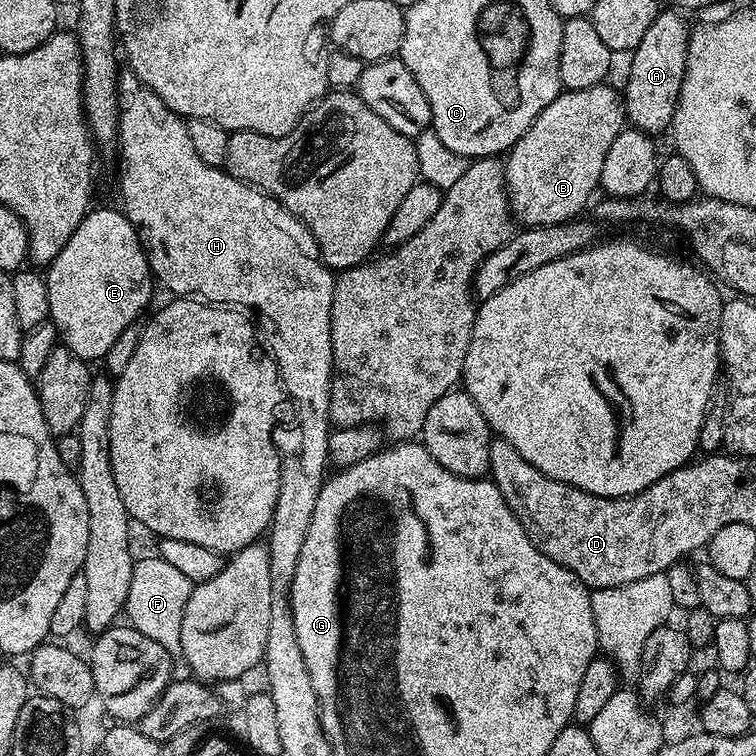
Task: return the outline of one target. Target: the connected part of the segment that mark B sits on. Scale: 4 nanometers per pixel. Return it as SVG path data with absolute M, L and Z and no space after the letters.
M607 83L595 84L589 88L583 88L577 92L571 90L561 91L559 96L554 98L554 102L550 102L550 106L546 106L546 110L542 110L542 114L538 114L538 118L534 118L534 122L530 126L530 130L526 130L526 134L522 134L522 138L518 138L515 146L508 149L506 159L504 160L504 181L508 187L508 205L512 208L512 215L517 221L521 220L521 225L529 228L540 228L543 224L561 224L567 220L577 219L581 215L580 212L584 207L589 207L588 199L592 196L592 191L600 188L600 175L602 174L602 162L606 162L606 150L610 150L610 145L614 142L614 138L618 133L626 127L626 117L624 115L624 101L621 93L616 92L612 88L608 88Z

